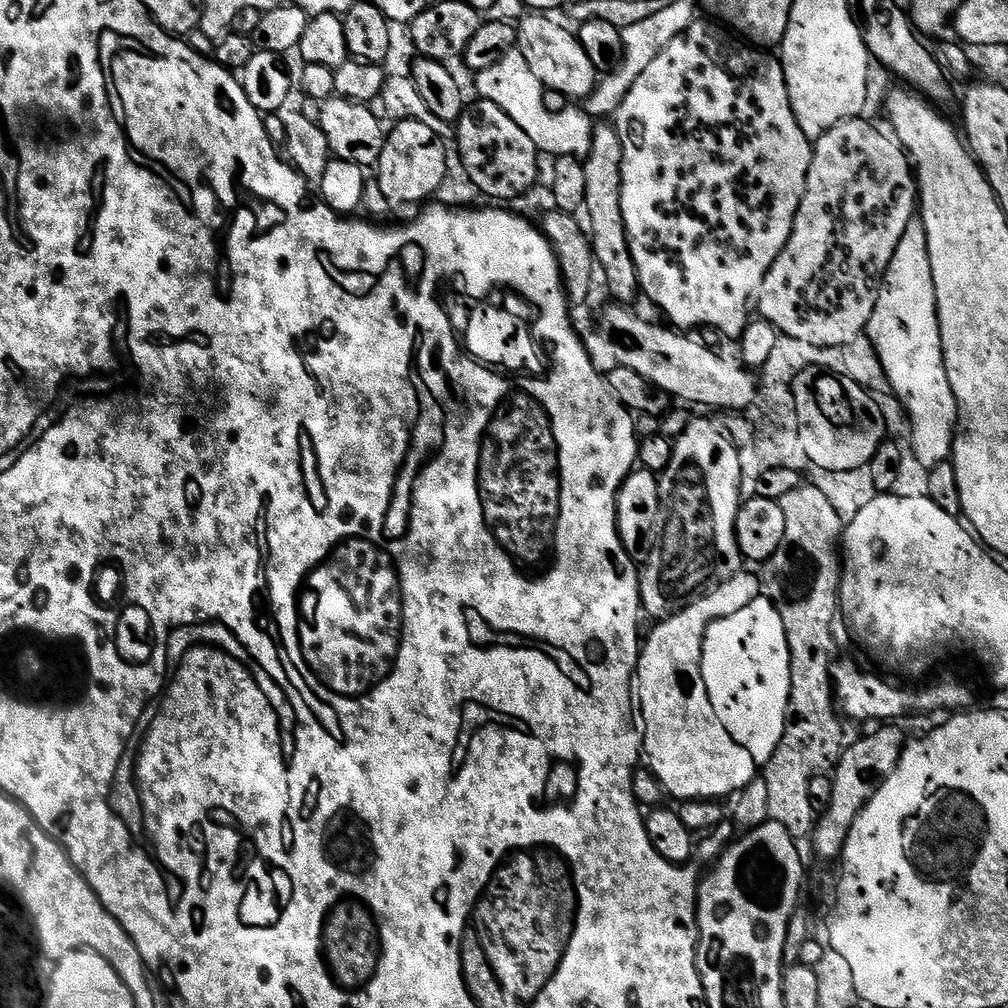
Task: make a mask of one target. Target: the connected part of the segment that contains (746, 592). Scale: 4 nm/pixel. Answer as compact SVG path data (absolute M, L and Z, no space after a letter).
M746 572L733 575L721 590L679 613L681 622L691 628L689 632L674 631L673 622L668 620L649 636L647 633L643 641L638 686L648 729L645 732L643 729L642 734L646 736L652 772L676 802L720 802L725 799L723 796L735 797L761 775L788 728L792 654L781 609L768 600L757 600L761 592L762 584L754 575Z

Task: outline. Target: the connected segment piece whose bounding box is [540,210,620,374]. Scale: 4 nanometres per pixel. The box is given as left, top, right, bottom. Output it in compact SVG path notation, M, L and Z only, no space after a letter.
M553 210L545 214L542 222L540 221L540 228L549 241L551 241L553 248L556 249L557 255L560 257L561 272L564 275L565 288L568 291L569 301L575 305L573 309L573 327L579 333L583 344L587 347L588 353L591 356L591 362L599 372L609 374L620 366L619 353L612 350L608 346L609 341L605 336L598 336L592 334L592 320L590 318L589 308L582 304L584 303L592 288L592 276L594 268L596 269L596 259L593 247L591 246L589 237L582 232L581 226L578 224L577 217L571 213L566 213L561 210Z

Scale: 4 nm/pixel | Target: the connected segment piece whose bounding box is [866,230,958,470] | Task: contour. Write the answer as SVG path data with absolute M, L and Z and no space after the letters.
M909 231L902 238L890 262L888 273L884 275L880 306L874 310L866 336L872 340L888 371L892 394L900 399L901 406L912 419L912 450L931 470L953 455L958 440L958 413L944 365L938 294L928 253L928 238L917 232Z

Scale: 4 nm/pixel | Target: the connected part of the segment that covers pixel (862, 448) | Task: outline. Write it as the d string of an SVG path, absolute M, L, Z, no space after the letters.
M821 367L802 369L791 384L791 390L803 431L812 435L817 465L835 473L864 470L871 465L886 441L884 412L876 405L875 395L851 377L833 375Z

